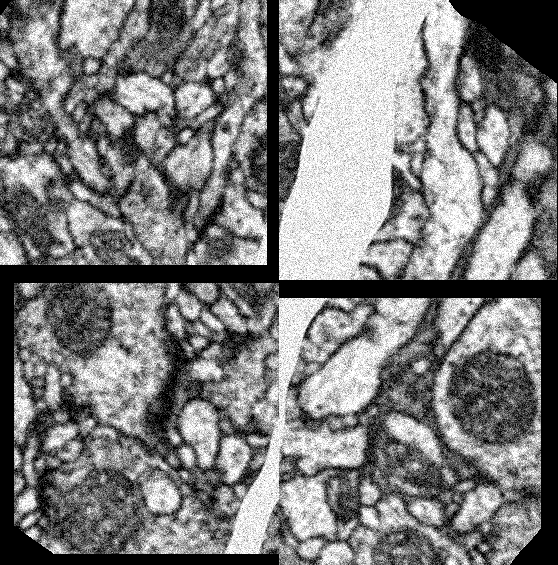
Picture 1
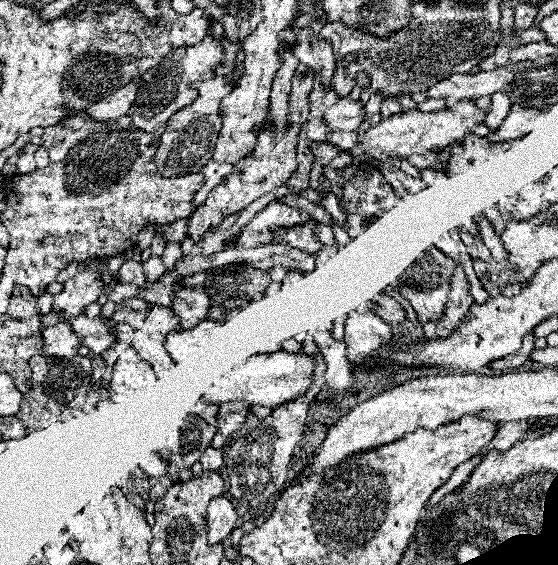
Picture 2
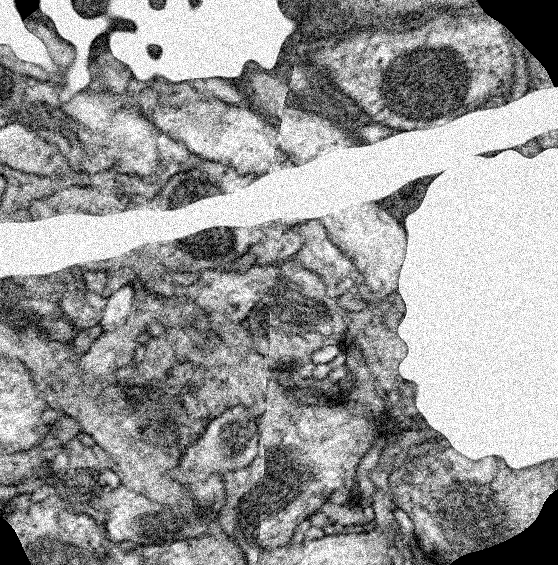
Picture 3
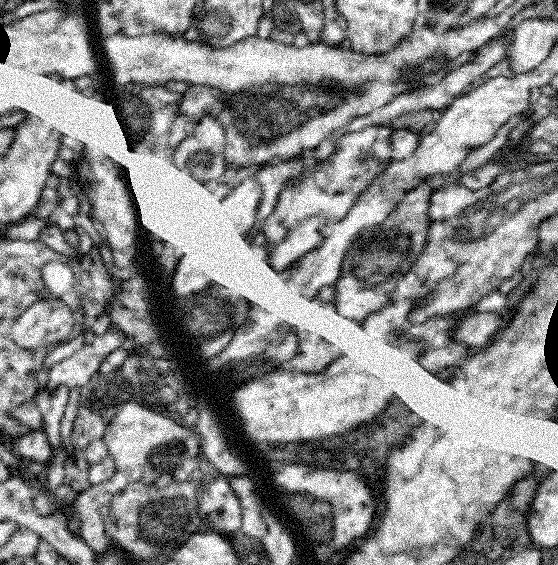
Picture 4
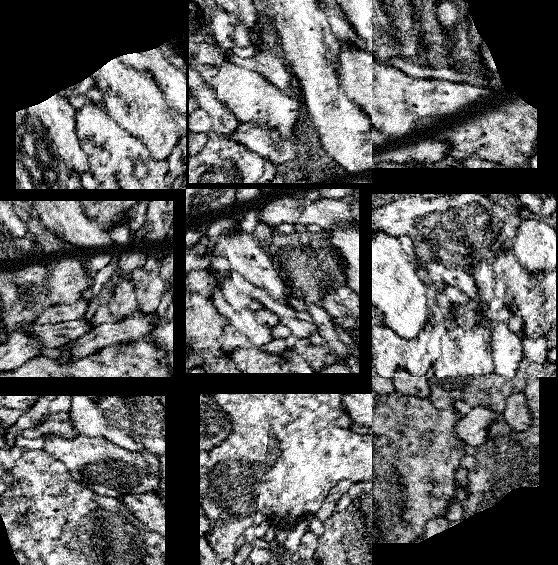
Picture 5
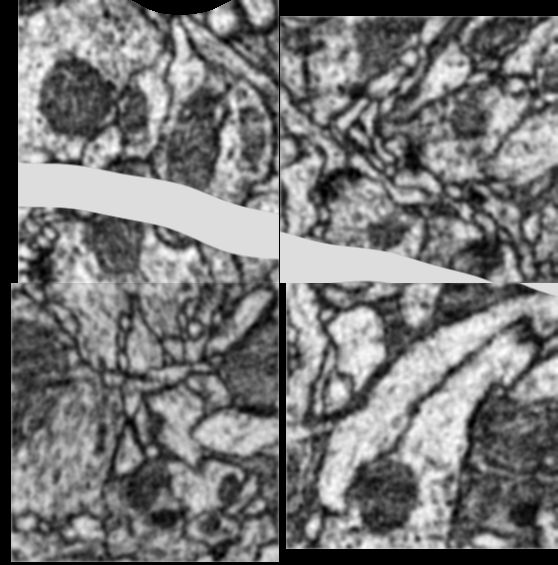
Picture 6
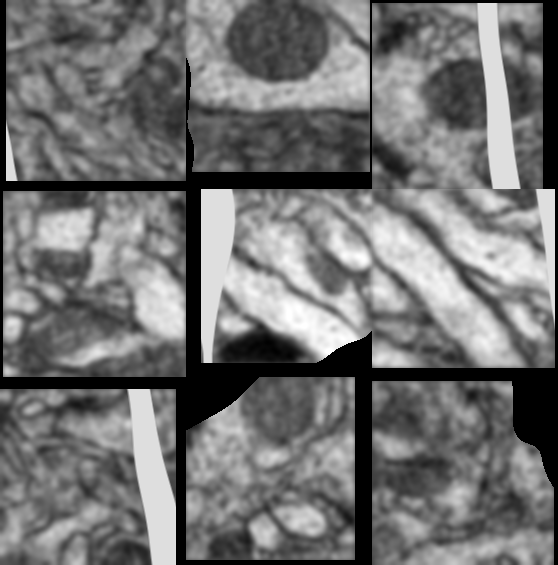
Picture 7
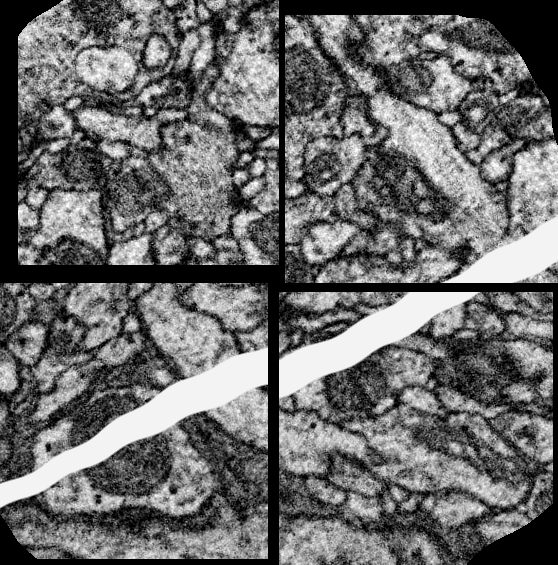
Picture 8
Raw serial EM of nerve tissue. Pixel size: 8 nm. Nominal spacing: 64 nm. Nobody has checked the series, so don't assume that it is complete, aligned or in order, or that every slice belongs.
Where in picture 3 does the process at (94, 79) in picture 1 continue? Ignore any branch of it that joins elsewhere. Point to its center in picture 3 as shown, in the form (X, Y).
(82, 456)

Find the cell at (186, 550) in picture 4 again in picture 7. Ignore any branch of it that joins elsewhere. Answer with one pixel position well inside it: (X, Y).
(256, 44)

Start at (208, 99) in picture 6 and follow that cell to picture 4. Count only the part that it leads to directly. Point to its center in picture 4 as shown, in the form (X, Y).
(200, 156)

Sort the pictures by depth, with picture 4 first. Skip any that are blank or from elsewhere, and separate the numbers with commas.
4, 8, 3, 1, 7, 2, 5, 6

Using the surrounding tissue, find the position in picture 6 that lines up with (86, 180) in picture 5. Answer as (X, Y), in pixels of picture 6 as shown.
(470, 83)

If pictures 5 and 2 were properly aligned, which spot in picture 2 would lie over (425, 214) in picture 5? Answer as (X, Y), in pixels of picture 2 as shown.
(278, 439)

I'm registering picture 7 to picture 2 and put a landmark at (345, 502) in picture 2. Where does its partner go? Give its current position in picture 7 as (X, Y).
(281, 33)

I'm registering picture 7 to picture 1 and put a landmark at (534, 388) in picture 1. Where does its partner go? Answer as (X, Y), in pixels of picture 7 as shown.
(265, 79)

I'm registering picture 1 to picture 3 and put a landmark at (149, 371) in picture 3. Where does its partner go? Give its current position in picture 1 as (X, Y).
(148, 147)

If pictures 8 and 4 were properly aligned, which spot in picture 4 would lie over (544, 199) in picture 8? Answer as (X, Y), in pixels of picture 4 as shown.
(384, 17)

